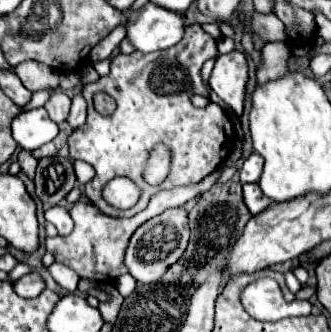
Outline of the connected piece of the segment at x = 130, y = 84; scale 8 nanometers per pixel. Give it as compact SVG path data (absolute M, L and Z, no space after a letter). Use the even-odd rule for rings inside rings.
M190 24L184 28L184 38L180 40L180 44L152 54L118 54L112 58L112 68L108 76L84 86L82 96L88 102L88 118L82 128L76 128L70 134L68 146L72 160L84 160L94 166L96 176L84 186L84 194L104 214L114 218L134 216L146 208L148 200L156 192L200 182L204 176L218 170L222 162L230 156L234 148L234 128L228 114L216 102L208 102L208 106L204 108L196 108L190 102L194 94L210 98L210 88L204 84L200 70L206 60L216 56L216 40L206 34L200 24ZM96 92L106 92L116 100L118 108L112 116L102 116L94 110L92 96ZM156 144L166 144L170 148L172 166L162 184L150 186L146 184L142 170ZM116 176L126 176L142 188L142 196L136 206L128 210L118 210L106 204L106 200L102 198L102 188Z

